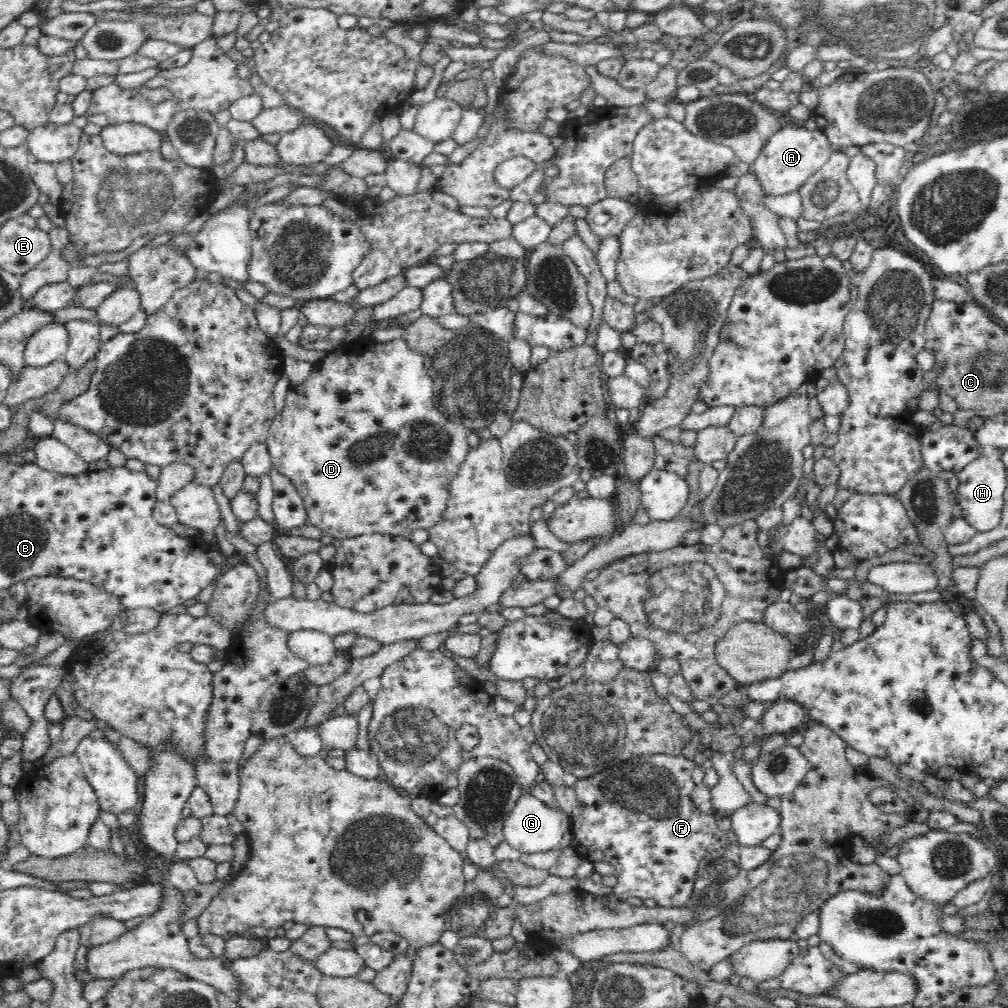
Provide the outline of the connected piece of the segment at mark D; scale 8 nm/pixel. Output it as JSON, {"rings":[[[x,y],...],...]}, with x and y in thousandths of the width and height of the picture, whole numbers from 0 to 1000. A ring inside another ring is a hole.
{"rings":[[[362,334],[350,340],[339,339],[335,345],[318,355],[302,379],[296,383],[288,383],[288,387],[284,389],[282,405],[270,416],[263,438],[274,468],[286,473],[292,479],[300,491],[307,520],[319,527],[320,531],[340,535],[358,530],[377,529],[407,534],[413,526],[425,526],[437,516],[441,503],[441,494],[444,492],[443,480],[466,444],[463,439],[466,428],[462,423],[450,420],[437,408],[434,384],[421,367],[420,354],[408,348],[400,334],[387,339],[375,339]]]}

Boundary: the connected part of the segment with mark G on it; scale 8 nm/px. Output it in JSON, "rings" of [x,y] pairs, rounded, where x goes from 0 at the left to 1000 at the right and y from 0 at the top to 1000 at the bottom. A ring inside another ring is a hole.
{"rings":[[[520,785],[513,795],[510,805],[506,806],[499,821],[499,833],[517,847],[544,846],[557,840],[561,823],[565,819],[565,811],[557,803],[551,804],[538,794]]]}

